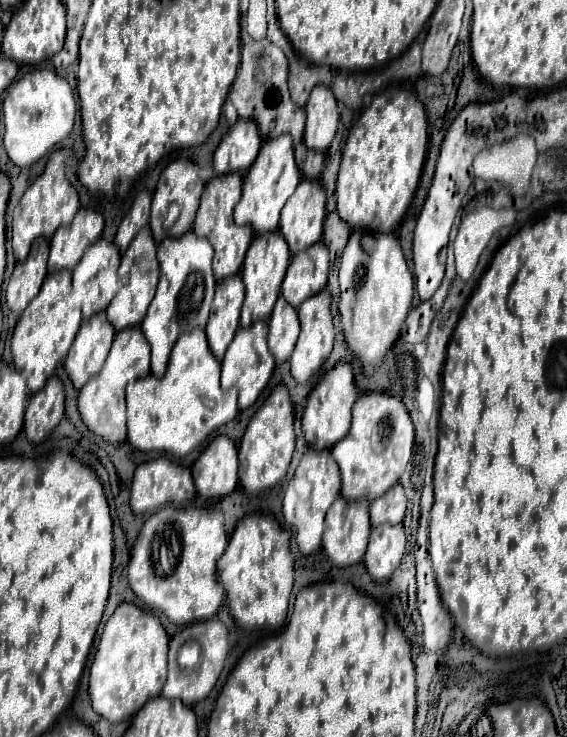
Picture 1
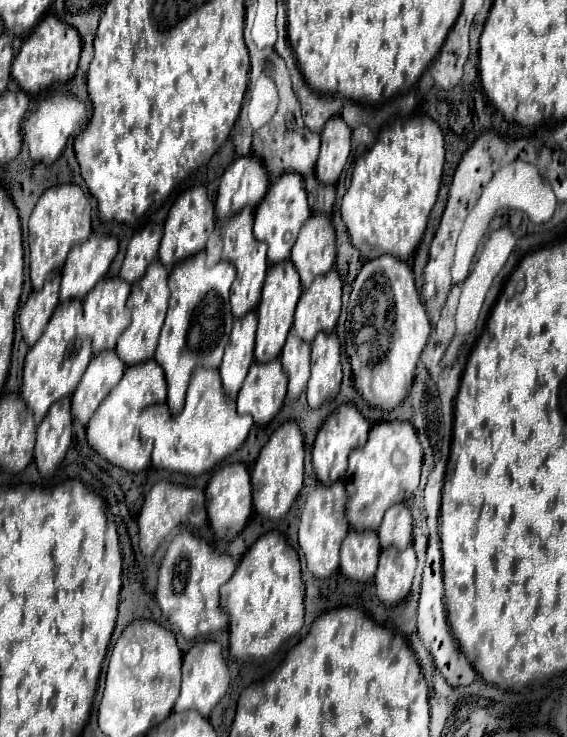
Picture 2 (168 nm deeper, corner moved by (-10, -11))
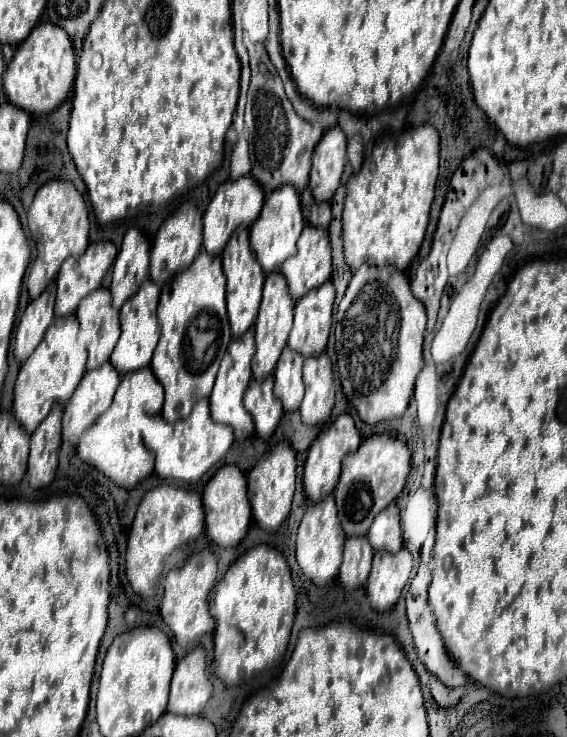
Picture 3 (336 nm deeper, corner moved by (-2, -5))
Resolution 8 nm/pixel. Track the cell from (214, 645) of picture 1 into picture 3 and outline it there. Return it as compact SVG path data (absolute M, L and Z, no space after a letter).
M196 644L182 660L178 660L172 686L168 712L174 714L200 714L212 696L212 682L206 674L206 648Z

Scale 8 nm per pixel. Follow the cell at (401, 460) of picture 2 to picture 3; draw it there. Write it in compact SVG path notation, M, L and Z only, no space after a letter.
M386 432L364 438L360 448L356 452L350 452L342 460L342 474L336 484L334 496L340 526L348 536L368 534L368 528L376 518L376 514L384 510L390 502L394 502L396 496L402 492L410 472L410 464L412 464L412 452L406 440Z

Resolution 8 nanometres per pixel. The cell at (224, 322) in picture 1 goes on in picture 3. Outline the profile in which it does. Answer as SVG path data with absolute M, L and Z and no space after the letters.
M250 328L242 336L230 340L226 356L224 356L224 360L220 364L220 370L218 370L218 376L216 376L216 382L214 382L214 390L210 394L210 414L212 414L212 420L218 422L218 424L232 426L238 440L242 440L250 432L254 432L252 416L242 406L242 394L244 394L246 386L248 386L248 380L252 378L252 370L250 370L252 354L254 354L254 330Z

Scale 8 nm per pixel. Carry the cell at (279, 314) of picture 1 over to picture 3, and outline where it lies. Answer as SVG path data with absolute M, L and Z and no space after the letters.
M286 346L282 350L278 364L276 364L276 370L274 370L276 388L274 388L274 392L278 394L284 410L296 410L302 402L302 394L304 394L302 362L304 362L304 356L294 352L290 346Z

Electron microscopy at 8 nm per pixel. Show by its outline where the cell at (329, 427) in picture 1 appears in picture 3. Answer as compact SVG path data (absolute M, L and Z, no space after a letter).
M340 414L326 430L322 430L312 446L308 448L308 458L304 464L304 490L306 496L314 502L314 498L324 498L330 494L338 482L340 476L340 462L348 452L354 452L362 442L360 432L354 426L354 420L350 414Z

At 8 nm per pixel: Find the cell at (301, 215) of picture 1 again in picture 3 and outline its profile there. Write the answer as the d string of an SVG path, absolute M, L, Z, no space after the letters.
M304 226L298 240L298 252L282 264L282 274L288 280L292 298L298 300L306 292L330 280L330 272L332 256L326 228Z

